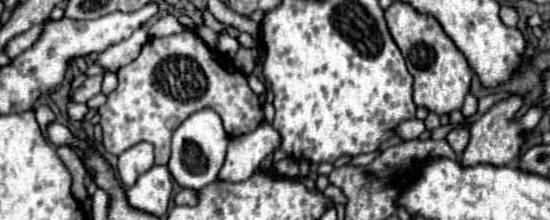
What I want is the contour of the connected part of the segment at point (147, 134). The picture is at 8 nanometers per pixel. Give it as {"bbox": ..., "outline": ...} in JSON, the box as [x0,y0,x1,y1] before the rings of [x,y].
{"bbox":[98,29,264,165],"outline":[[[188,29],[148,41],[140,55],[130,65],[118,69],[116,75],[118,87],[98,109],[104,129],[104,149],[114,155],[140,141],[148,141],[154,145],[156,163],[166,165],[174,129],[192,113],[206,107],[220,115],[230,137],[254,131],[264,121],[260,99],[248,87],[244,73]]]}

